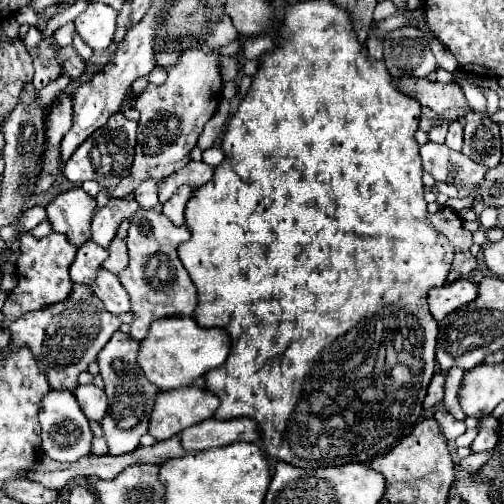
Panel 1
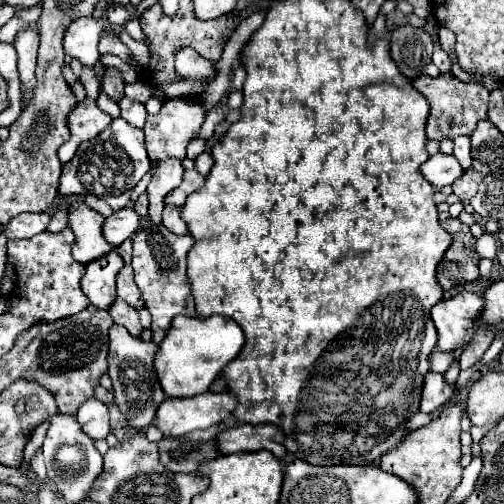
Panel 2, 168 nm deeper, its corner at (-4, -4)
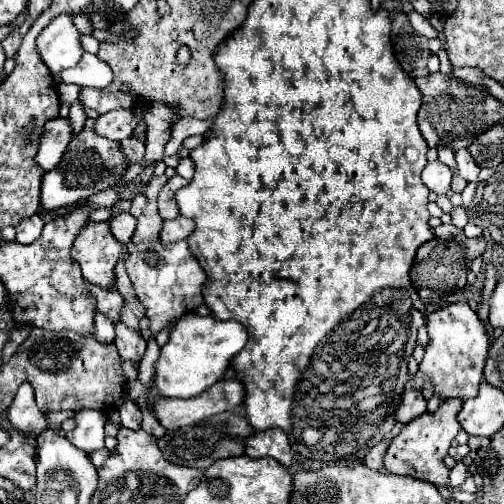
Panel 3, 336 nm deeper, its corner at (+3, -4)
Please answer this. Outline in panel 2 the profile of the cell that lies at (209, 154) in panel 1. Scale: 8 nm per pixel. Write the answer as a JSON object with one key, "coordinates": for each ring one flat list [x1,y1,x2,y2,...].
{"coordinates":[[203,152,201,156,197,156,197,158,195,158,195,170,197,170,199,174,207,176,207,174,209,174,209,170,211,170,211,166,213,166,211,152]]}

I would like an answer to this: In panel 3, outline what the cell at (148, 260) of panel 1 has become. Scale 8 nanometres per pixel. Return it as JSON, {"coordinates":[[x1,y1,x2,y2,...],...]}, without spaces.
{"coordinates":[[186,240,174,244,162,244,162,242,128,244,128,260,124,264,132,280,134,292,146,308,152,334,158,334,174,318,180,318,182,314,196,310,200,304,204,304,202,286,206,282,206,272,200,268,198,260,190,254]]}

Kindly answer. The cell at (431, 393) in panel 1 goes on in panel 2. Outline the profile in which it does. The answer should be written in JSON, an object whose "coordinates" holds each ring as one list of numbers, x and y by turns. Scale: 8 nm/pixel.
{"coordinates":[[431,372,425,376,423,396,421,396,421,412,433,412,437,408,447,406,453,400,455,384,449,384,443,374]]}

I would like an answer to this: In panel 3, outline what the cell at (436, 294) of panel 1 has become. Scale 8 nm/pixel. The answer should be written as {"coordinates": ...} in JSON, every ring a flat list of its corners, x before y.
{"coordinates":[[450,304,426,316,428,344,418,372,410,378,412,390,422,392,426,382,432,382,434,394,440,398,474,398,482,382,482,370,488,354,488,334,478,314,468,304]]}

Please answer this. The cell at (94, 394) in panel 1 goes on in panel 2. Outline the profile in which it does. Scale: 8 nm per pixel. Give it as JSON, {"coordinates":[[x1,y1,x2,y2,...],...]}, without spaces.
{"coordinates":[[89,398,87,402,83,402,83,406,79,406,77,420,83,426,85,434,89,434,93,440,105,440,107,438,107,434,109,434,109,412,101,400]]}

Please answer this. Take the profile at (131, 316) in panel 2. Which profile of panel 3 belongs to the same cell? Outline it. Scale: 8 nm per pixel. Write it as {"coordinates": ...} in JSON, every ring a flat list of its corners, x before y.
{"coordinates":[[122,322,116,324,116,340,114,340,118,354,122,360,130,360,134,366,138,366,138,362,142,360,144,352,146,352,146,340,136,332,126,328]]}

